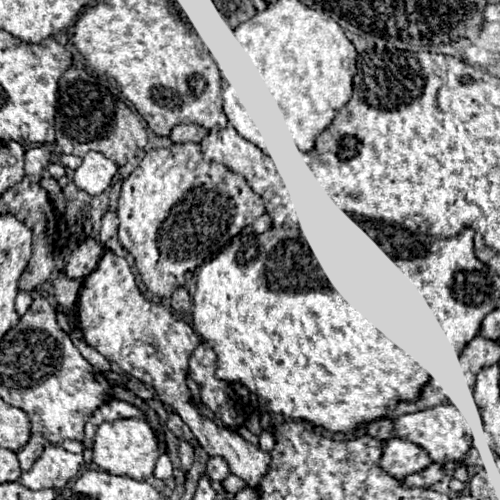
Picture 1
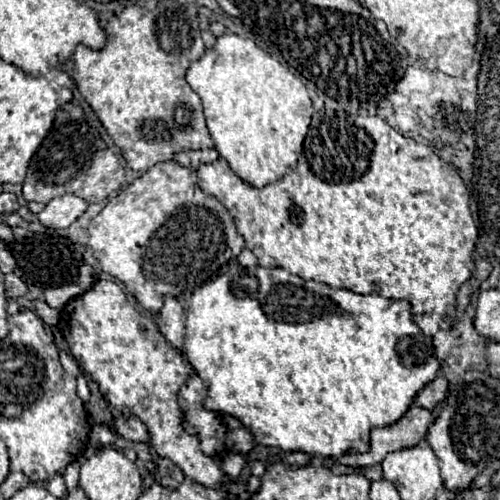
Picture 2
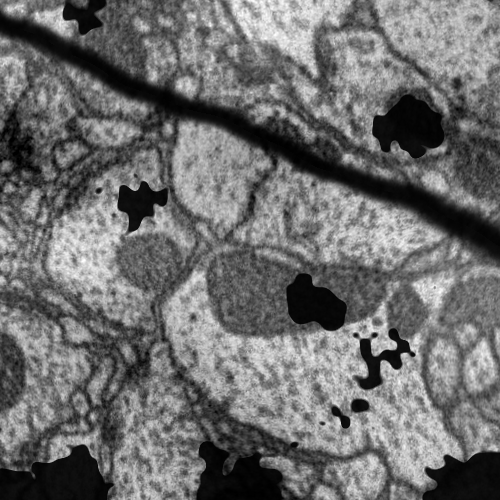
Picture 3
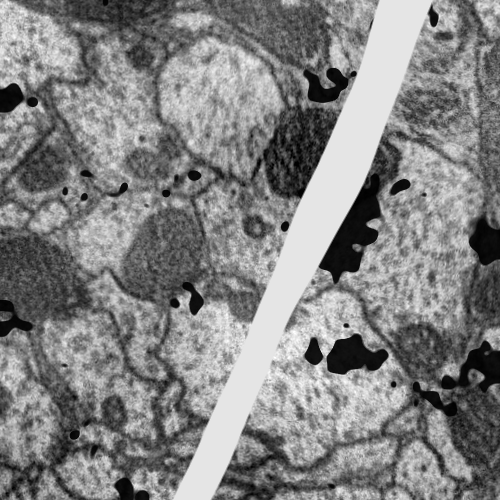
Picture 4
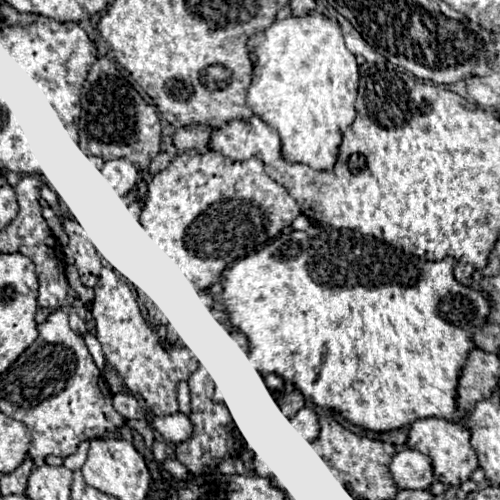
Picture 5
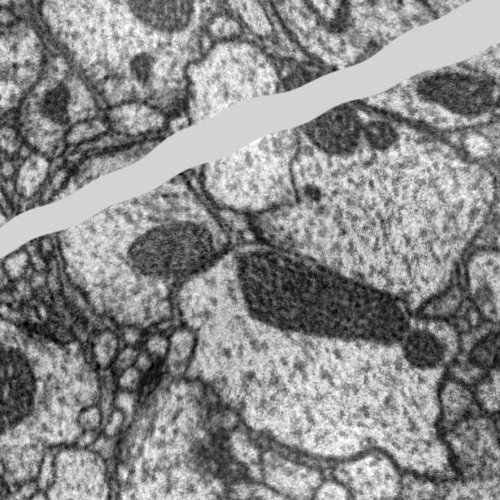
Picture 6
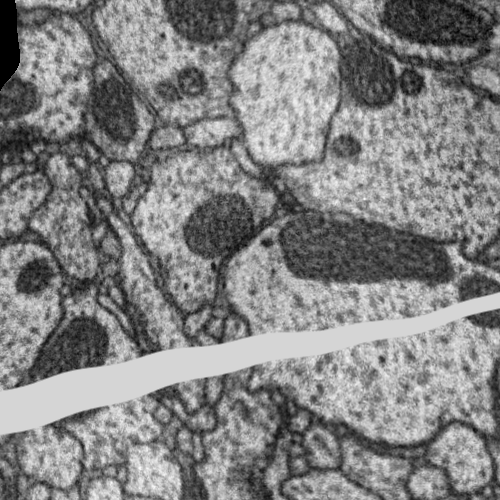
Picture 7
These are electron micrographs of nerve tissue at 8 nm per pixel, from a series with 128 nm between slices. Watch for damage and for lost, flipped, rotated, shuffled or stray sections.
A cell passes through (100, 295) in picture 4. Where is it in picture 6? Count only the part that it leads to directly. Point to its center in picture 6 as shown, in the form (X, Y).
(127, 357)

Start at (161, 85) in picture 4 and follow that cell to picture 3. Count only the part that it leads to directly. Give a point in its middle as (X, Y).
(218, 161)

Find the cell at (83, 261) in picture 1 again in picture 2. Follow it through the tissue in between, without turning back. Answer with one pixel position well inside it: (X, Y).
(58, 297)

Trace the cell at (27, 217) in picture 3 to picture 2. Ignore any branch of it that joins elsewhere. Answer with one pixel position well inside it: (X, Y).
(64, 209)

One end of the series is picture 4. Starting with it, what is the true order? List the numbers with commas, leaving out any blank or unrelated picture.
4, 2, 1, 5, 7, 6, 3

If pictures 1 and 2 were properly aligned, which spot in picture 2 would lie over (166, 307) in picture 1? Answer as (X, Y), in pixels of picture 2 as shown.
(155, 334)

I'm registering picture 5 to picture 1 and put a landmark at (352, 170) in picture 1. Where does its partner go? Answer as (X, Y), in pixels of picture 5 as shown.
(355, 190)

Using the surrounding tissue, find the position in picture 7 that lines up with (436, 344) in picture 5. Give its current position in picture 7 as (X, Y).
(458, 346)

